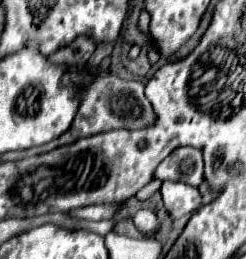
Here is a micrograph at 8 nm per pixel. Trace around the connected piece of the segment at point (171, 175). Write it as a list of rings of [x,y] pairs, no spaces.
[[[177,147],[155,169],[155,177],[161,181],[171,179],[171,181],[183,181],[187,185],[199,187],[203,183],[201,151],[193,147]]]

